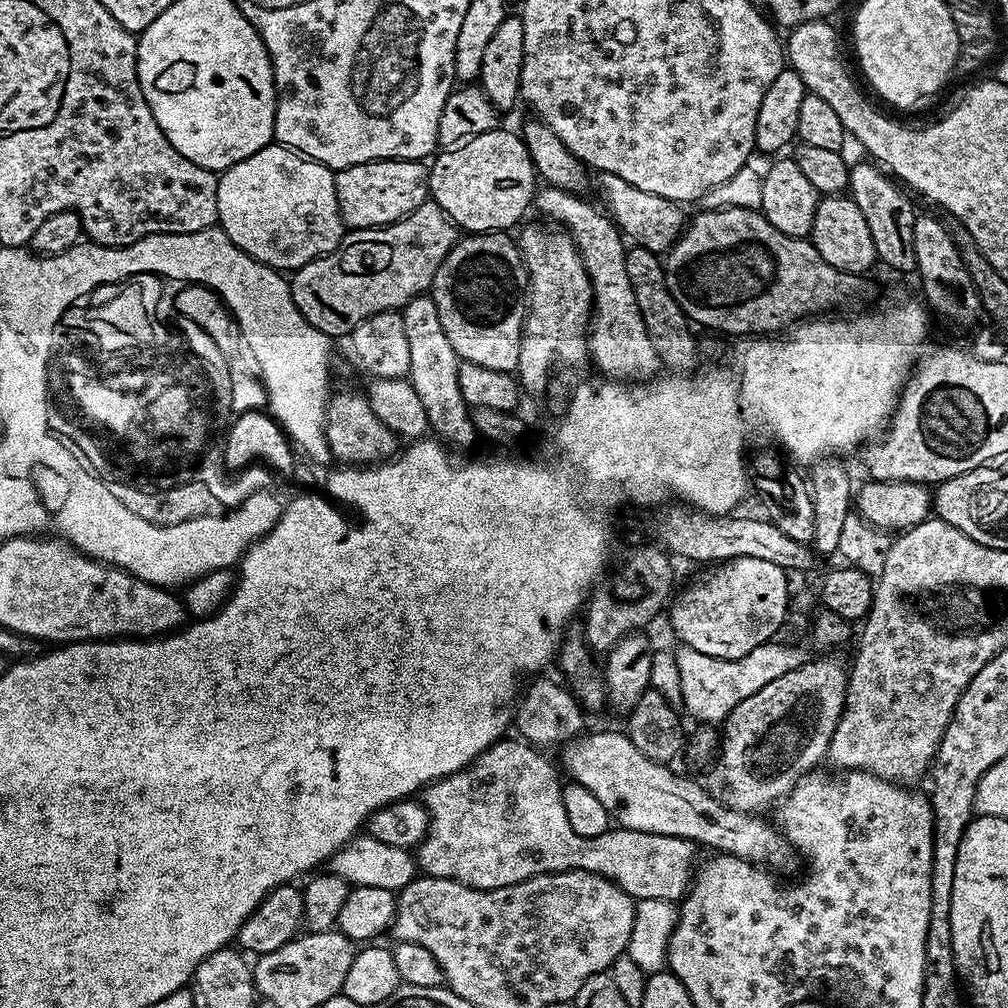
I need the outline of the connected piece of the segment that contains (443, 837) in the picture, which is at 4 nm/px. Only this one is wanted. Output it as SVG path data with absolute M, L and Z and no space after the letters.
M505 738L491 744L462 770L423 789L422 803L429 822L428 832L414 852L419 871L425 876L457 880L471 888L487 889L510 886L554 872L597 872L615 882L637 902L650 898L679 901L694 880L697 845L677 836L635 832L621 827L594 838L574 834L566 819L566 809L562 807L561 773L558 768L556 773L555 766L544 756L547 755L543 751L519 738Z

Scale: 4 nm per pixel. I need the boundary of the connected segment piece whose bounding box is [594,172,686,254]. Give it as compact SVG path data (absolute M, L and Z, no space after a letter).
M609 172L599 173L594 184L600 187L600 192L604 195L603 207L607 215L612 217L616 227L633 245L664 254L684 231L686 215L684 216L680 209L683 207L677 201L662 198L658 194L646 194L646 190L638 190L638 186L630 186L624 179L618 178L618 174Z

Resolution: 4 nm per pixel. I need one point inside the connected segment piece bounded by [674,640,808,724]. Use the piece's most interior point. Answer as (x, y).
(710, 688)

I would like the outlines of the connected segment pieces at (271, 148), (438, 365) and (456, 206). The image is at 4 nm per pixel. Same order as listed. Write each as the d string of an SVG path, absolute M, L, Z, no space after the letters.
M275 142L219 173L218 224L246 255L277 270L295 270L328 255L340 245L340 238L346 231L340 219L333 169Z
M431 295L416 296L404 305L400 317L406 325L406 338L410 345L410 370L407 379L411 380L414 390L418 390L418 399L422 406L426 406L429 429L453 449L464 450L460 448L470 447L477 442L478 435L471 424L470 409L462 398L462 390L458 390L458 370L462 361L454 346L450 346L446 330L442 330L438 306L434 306Z
M503 126L477 131L475 136L463 143L461 148L441 151L431 161L428 170L429 197L442 206L457 229L465 233L515 229L525 219L523 216L528 208L530 212L538 191L536 167L532 164L528 147L517 133L515 136L507 132Z

